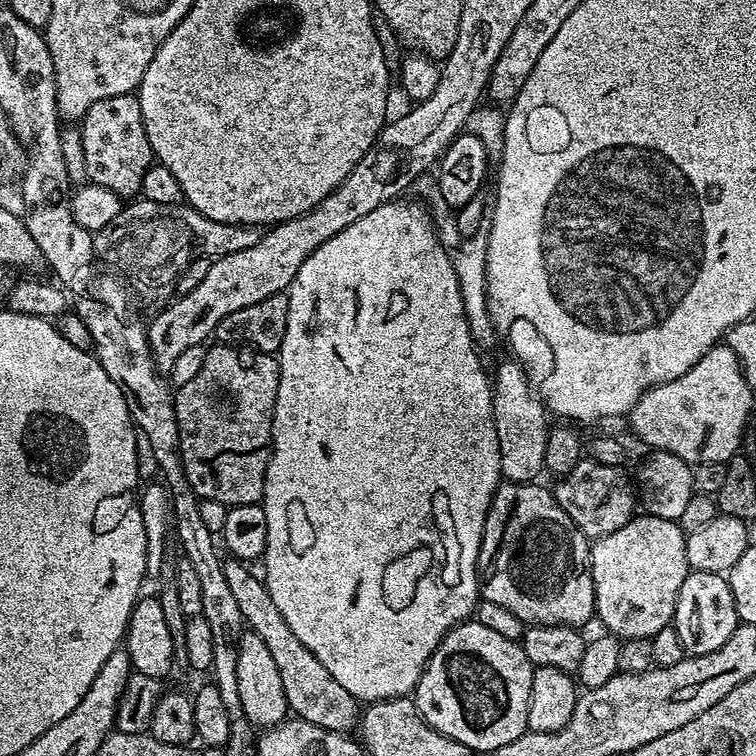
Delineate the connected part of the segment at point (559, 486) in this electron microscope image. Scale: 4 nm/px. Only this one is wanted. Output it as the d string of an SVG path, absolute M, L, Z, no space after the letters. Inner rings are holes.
M581 458L569 473L555 481L554 495L558 506L570 514L584 536L599 538L614 534L614 530L622 530L622 526L637 515L638 492L624 472L623 467L606 466L591 458Z

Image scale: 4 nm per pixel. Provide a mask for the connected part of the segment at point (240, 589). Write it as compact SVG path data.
M227 557L223 564L223 574L226 582L238 601L238 610L241 610L247 627L262 638L262 642L269 648L281 675L282 688L286 692L289 711L299 719L311 722L326 730L351 733L359 725L360 704L348 690L343 689L334 676L326 670L326 666L299 642L294 632L287 625L278 610L269 590L263 581L249 569L247 563Z

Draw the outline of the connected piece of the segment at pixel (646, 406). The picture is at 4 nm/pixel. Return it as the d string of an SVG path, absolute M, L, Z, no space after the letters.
M721 342L715 348L710 349L701 360L694 362L694 366L690 366L690 370L686 370L686 374L682 374L682 378L674 378L667 380L664 384L654 386L650 391L644 392L638 403L632 407L632 411L626 417L626 423L632 427L632 432L644 444L649 444L649 449L655 451L666 451L670 454L677 455L678 458L684 459L688 465L695 466L697 464L723 464L727 465L733 456L741 451L740 439L744 436L744 423L748 420L748 415L752 412L752 396L754 390L746 382L742 366L738 362L738 358L734 354L734 350L730 350L727 343Z

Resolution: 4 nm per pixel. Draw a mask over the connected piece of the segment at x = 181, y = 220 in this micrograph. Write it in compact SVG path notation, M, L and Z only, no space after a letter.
M143 198L125 203L118 218L114 218L114 222L110 222L106 229L108 244L112 247L108 252L109 258L131 281L141 297L149 296L152 300L160 300L167 292L173 291L176 279L194 259L194 254L209 258L238 254L238 250L254 246L261 235L257 225L214 222L214 218L206 218L206 214L184 202L163 204Z

